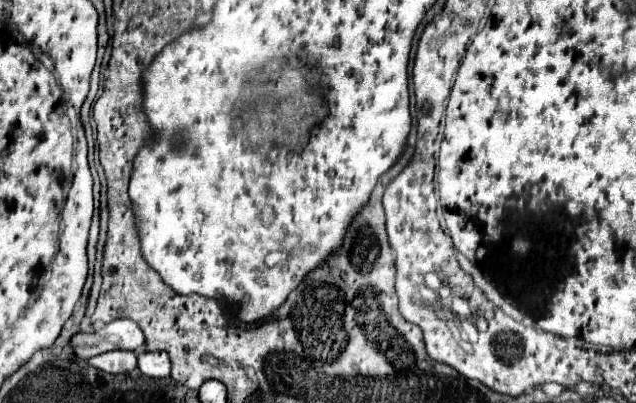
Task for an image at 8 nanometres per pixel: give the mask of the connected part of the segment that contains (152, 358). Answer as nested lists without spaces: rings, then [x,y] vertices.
[[[139,352],[139,370],[149,378],[165,378],[171,372],[169,356],[165,352]]]

